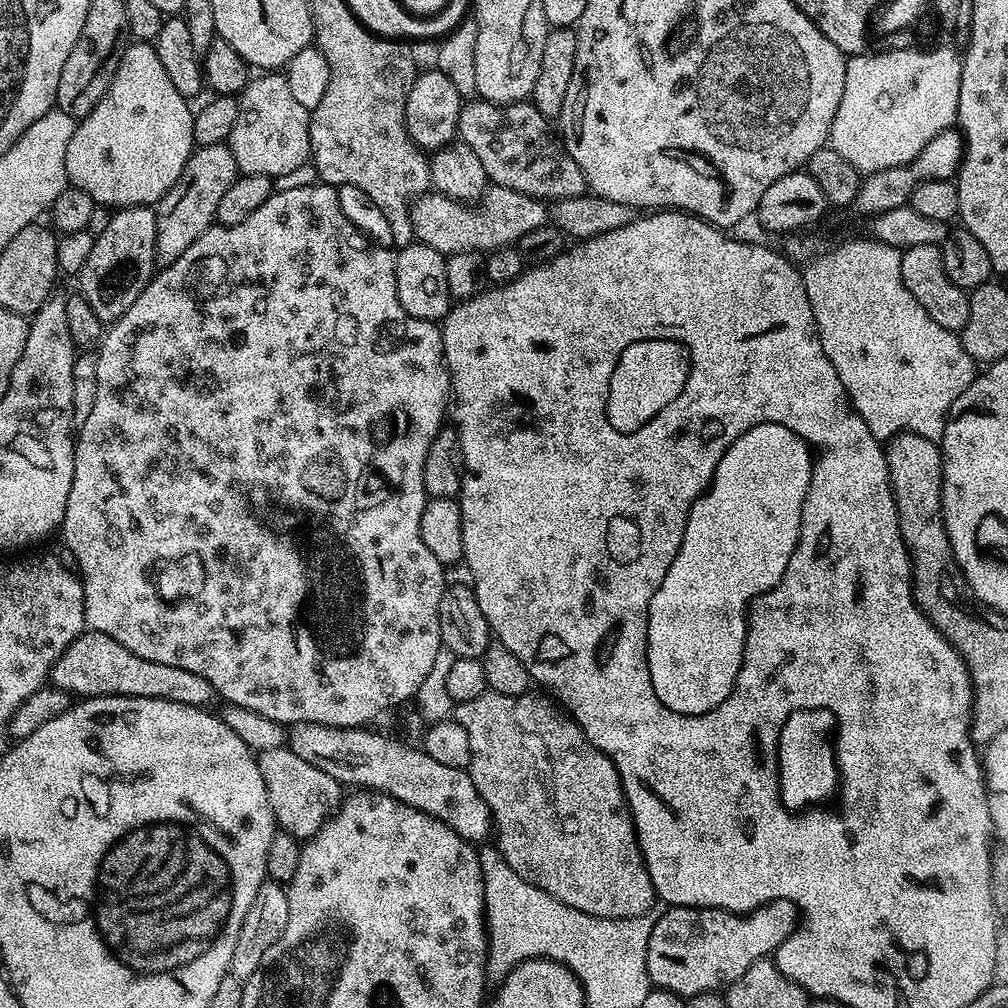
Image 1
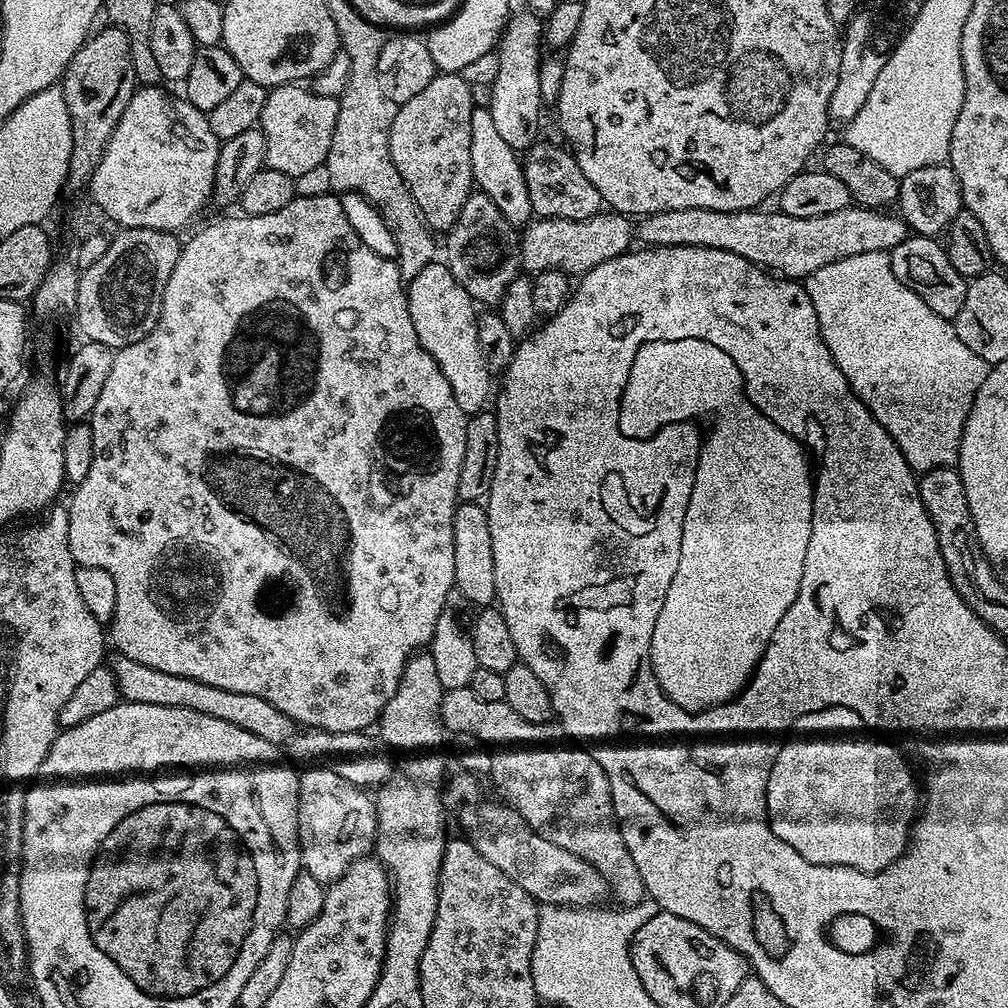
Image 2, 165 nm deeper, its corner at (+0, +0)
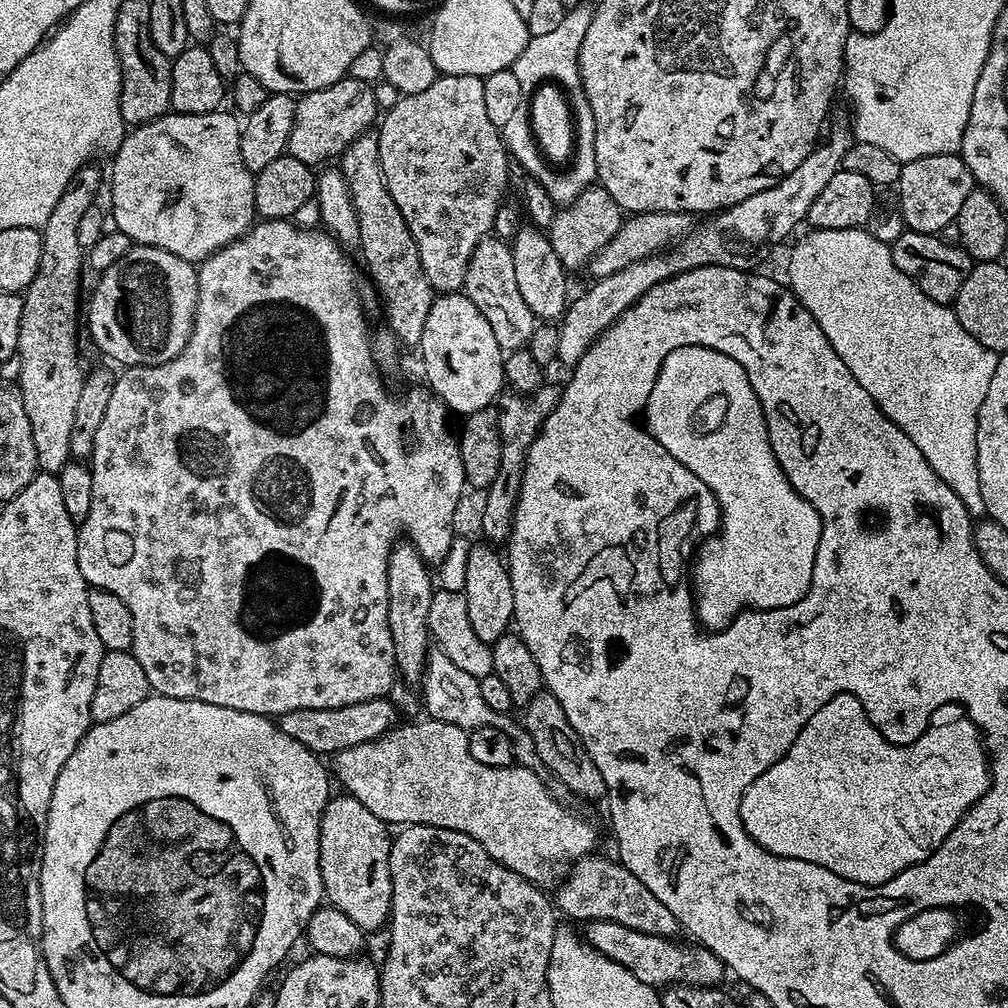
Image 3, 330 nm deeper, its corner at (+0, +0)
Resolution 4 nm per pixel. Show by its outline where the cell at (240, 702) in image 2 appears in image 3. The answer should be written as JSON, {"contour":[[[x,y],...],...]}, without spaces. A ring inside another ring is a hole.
{"contour":[[[381,698],[341,708],[290,710],[278,717],[278,723],[282,734],[294,738],[294,742],[302,742],[302,746],[311,752],[335,754],[350,750],[350,746],[362,746],[362,742],[374,742],[378,737],[388,735],[397,723],[396,708],[390,701],[391,699]]]}

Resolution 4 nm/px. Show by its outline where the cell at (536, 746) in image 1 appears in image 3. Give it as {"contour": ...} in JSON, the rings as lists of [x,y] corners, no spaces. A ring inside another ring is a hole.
{"contour":[[[439,650],[429,651],[428,661],[424,667],[423,688],[424,708],[428,711],[425,713],[431,719],[450,722],[454,726],[465,730],[481,728],[482,726],[502,730],[512,740],[514,761],[517,765],[532,766],[537,763],[534,742],[530,738],[530,734],[524,731],[517,721],[515,724],[511,720],[513,718],[511,715],[490,710],[490,706],[486,706],[486,701],[482,699],[479,679],[466,674],[466,670],[462,670],[459,666],[454,666],[454,662],[450,662],[450,658],[446,658],[444,652]]]}

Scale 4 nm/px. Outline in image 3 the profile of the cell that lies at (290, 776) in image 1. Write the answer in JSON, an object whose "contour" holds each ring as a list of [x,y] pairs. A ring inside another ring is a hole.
{"contour":[[[347,794],[333,795],[328,801],[320,823],[320,869],[324,895],[333,908],[342,910],[365,934],[383,929],[392,915],[392,879],[390,878],[390,850],[392,836],[384,821],[374,818],[362,802]]]}

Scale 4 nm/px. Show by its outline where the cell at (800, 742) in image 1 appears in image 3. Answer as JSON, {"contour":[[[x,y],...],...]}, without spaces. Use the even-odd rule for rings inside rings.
{"contour":[[[840,692],[794,738],[794,746],[770,770],[761,774],[755,782],[748,787],[746,794],[742,794],[740,803],[740,817],[742,826],[758,846],[770,850],[770,854],[779,856],[799,856],[801,858],[828,858],[824,856],[888,856],[891,852],[908,852],[912,848],[912,843],[920,836],[920,831],[924,828],[924,820],[948,820],[955,822],[965,816],[966,813],[976,805],[979,805],[980,799],[988,793],[990,783],[990,753],[986,747],[986,741],[980,728],[960,704],[947,704],[938,706],[932,715],[932,723],[919,738],[912,744],[891,744],[885,736],[872,725],[868,713],[864,711],[862,702],[854,698],[854,694]]]}

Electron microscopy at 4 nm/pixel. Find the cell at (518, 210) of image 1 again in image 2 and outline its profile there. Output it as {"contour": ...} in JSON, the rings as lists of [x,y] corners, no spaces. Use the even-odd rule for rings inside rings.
{"contour":[[[601,210],[595,212],[585,220],[567,220],[557,216],[546,216],[533,218],[522,228],[524,237],[519,237],[518,251],[523,271],[528,274],[545,272],[550,268],[557,268],[560,272],[568,273],[569,277],[579,278],[594,266],[606,263],[610,258],[621,256],[623,252],[629,251],[634,244],[634,224],[623,212]]]}

